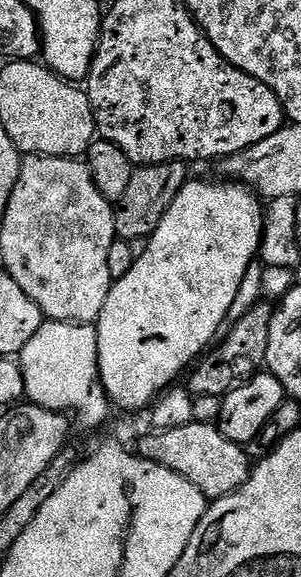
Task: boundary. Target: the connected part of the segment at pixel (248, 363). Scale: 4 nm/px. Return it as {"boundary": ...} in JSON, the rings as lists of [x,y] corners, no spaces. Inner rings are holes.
{"boundary":[[[259,304],[251,308],[240,322],[232,328],[227,338],[217,348],[214,348],[216,350],[211,349],[189,371],[188,379],[190,378],[190,382],[188,381],[188,389],[195,398],[221,400],[225,398],[228,392],[232,392],[240,384],[252,380],[255,374],[265,367],[271,313],[272,310],[269,305],[266,307],[265,304]]]}

